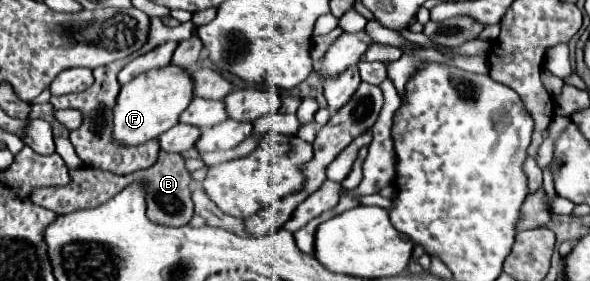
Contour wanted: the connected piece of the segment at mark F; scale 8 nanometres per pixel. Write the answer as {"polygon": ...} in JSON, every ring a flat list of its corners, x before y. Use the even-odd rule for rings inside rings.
{"polygon":[[176,65,152,69,140,73,136,79,126,83,118,95,114,107,114,139,122,145,140,145,144,141,160,137,164,131,178,123,180,113,194,99,194,83,188,71]]}

